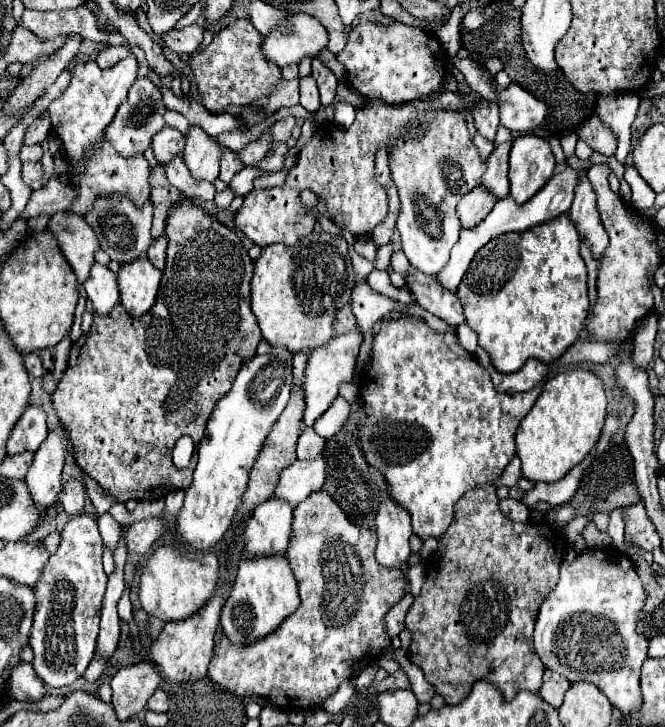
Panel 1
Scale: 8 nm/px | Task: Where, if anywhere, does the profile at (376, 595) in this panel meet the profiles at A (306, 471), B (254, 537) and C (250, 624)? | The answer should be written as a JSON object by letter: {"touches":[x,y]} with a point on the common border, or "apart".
{"A":{"touches":[307,496]},"B":{"touches":[290,530]},"C":{"touches":[285,617]}}

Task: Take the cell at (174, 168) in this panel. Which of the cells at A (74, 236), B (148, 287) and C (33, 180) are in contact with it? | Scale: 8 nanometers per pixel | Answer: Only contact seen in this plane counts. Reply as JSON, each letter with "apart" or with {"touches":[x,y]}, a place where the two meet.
{"A":"apart","B":"apart","C":"apart"}

